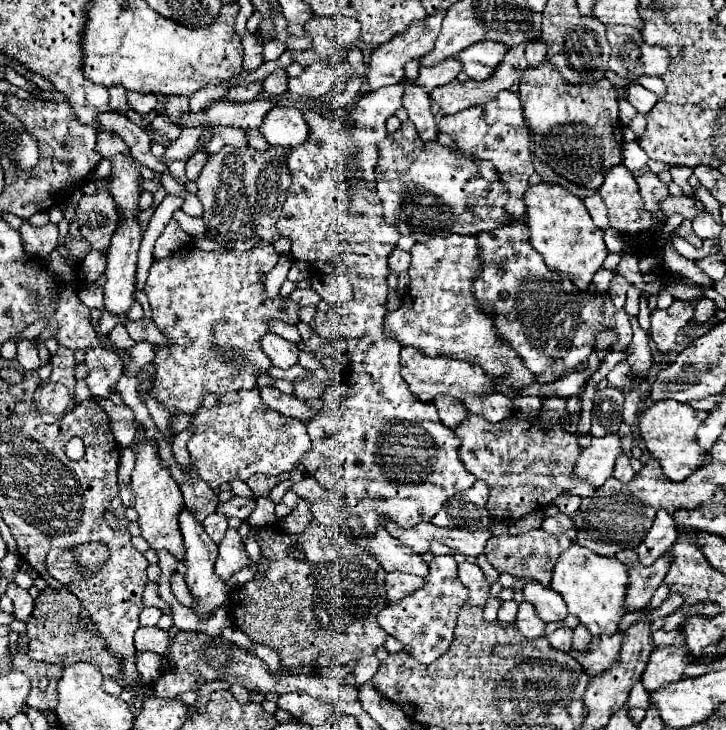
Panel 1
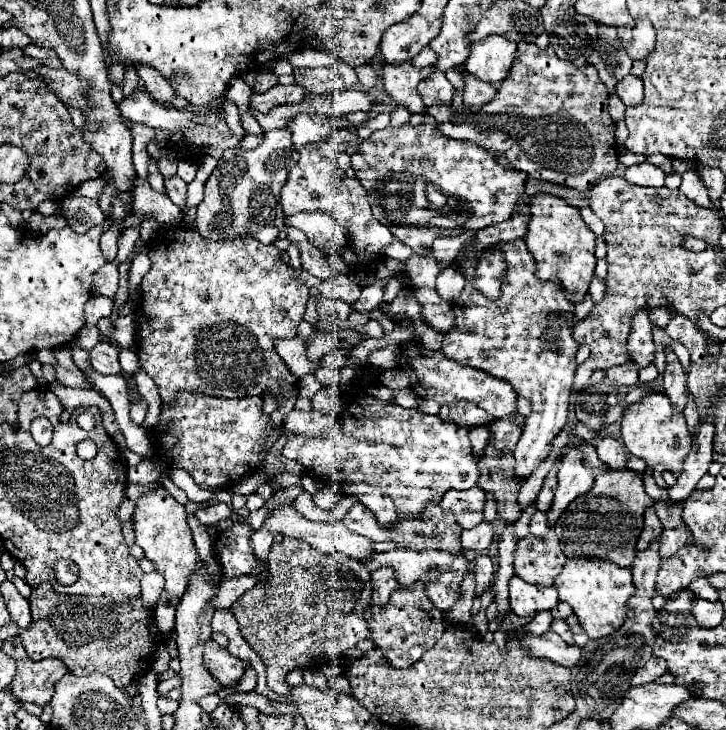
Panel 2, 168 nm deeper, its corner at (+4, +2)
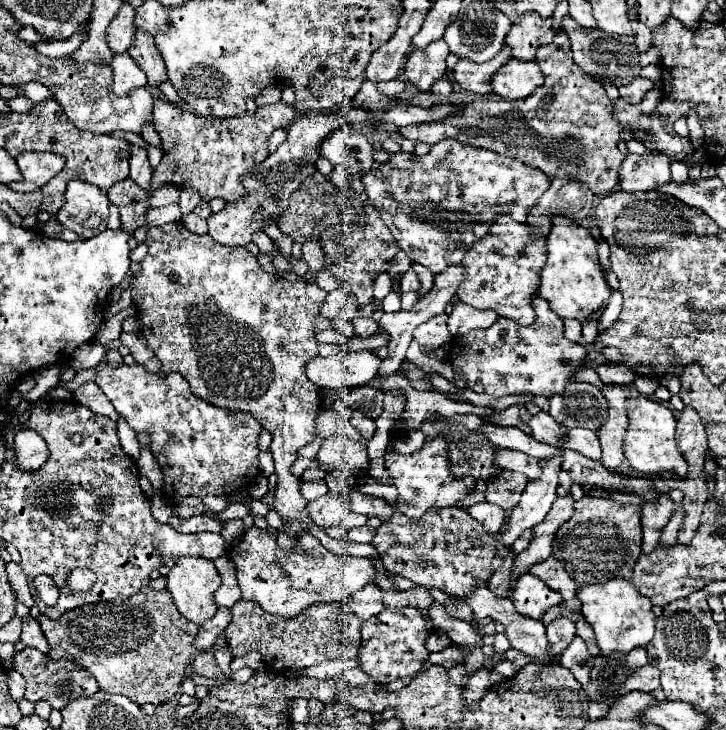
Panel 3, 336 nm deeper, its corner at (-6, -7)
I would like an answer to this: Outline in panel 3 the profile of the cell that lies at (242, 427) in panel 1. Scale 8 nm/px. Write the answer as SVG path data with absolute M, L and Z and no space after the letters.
M101 362L97 366L95 384L107 394L115 410L121 418L135 430L145 432L151 438L151 452L155 454L161 472L163 472L163 492L171 500L181 500L187 496L231 496L235 492L241 492L243 488L251 486L257 478L257 438L261 434L259 422L243 412L231 412L217 406L211 406L209 402L193 396L193 392L187 386L187 380L181 378L177 372L159 376L153 372L147 372L143 364L133 366L109 366L107 362Z

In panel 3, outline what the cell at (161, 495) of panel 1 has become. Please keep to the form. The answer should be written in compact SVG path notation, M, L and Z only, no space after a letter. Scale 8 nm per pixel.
M195 556L179 558L171 568L171 572L167 574L167 590L171 592L179 614L183 614L187 620L195 622L197 626L203 626L207 620L215 616L217 604L213 594L219 588L219 584L221 584L219 572L215 570L213 562L207 562L207 558L195 558Z

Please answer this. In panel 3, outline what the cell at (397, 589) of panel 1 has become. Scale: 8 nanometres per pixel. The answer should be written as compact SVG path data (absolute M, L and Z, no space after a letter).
M367 584L363 586L359 592L351 594L345 602L345 608L341 612L347 614L355 614L361 620L367 620L375 614L379 614L379 610L383 610L383 602L381 602L381 590L375 584Z

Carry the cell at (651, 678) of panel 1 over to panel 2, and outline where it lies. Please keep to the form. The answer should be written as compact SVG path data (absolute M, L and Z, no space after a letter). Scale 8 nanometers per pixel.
M651 657L645 667L637 669L633 679L631 679L631 685L643 685L643 683L651 683L651 681L657 681L661 675L667 673L667 663L659 657Z

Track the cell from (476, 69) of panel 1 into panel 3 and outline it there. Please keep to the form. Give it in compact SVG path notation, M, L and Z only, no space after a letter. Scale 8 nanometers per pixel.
M511 58L507 66L501 66L499 72L495 72L491 86L503 100L521 100L543 86L543 74L535 60L519 62L517 58Z

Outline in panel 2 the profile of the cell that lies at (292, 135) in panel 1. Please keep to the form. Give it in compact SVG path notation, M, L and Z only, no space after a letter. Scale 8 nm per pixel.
M301 113L301 115L295 115L287 123L287 129L293 135L293 143L299 147L299 145L305 145L305 143L323 141L331 133L333 123L325 115L305 115L305 113Z

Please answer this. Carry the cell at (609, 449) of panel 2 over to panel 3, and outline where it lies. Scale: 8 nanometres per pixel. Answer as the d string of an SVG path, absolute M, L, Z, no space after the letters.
M605 386L603 396L609 402L609 414L597 430L601 442L601 464L615 470L623 462L623 434L627 432L627 412L625 412L625 390L619 386Z

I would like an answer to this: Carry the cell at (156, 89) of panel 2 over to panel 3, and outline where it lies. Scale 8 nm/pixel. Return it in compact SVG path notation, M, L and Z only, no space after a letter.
M137 28L135 36L133 36L133 44L129 46L129 56L135 58L141 66L141 70L147 74L149 78L149 86L159 86L161 82L167 80L167 70L165 70L165 62L155 46L155 40L151 38L149 32Z

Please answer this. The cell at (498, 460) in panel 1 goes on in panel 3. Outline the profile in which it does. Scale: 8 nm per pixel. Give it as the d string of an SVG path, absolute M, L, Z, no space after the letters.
M503 470L495 482L488 484L485 500L501 506L503 510L511 510L519 502L527 482L528 478L524 474Z

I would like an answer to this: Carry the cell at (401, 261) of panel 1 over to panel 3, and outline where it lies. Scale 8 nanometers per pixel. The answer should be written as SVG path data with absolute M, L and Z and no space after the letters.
M355 318L355 336L369 338L377 330L379 330L379 326L373 322L373 318Z

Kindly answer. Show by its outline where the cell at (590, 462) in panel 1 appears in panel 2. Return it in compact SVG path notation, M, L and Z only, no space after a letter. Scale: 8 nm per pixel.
M573 447L563 457L563 465L557 473L559 487L557 487L555 497L553 497L553 507L549 511L549 521L555 523L557 517L565 511L565 507L571 501L575 501L579 495L585 495L593 487L597 473L599 473L597 469L593 469L585 463L583 453Z

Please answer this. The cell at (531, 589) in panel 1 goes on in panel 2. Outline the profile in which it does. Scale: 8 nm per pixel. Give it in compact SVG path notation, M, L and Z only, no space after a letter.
M513 575L509 581L509 601L511 601L511 611L515 615L527 617L541 611L551 611L553 607L557 607L559 597L557 589L553 587L529 585L521 577Z

